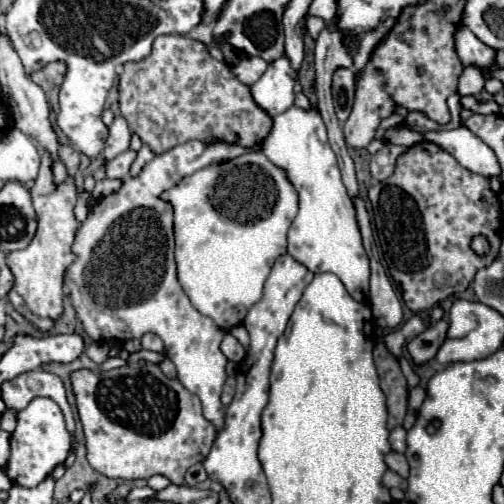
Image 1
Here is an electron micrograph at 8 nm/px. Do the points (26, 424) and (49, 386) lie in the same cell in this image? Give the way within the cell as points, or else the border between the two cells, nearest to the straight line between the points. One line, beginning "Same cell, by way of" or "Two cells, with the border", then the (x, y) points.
Two cells, with the border (16, 414), (27, 408), (33, 399), (40, 396), (50, 397), (61, 408), (66, 424)

